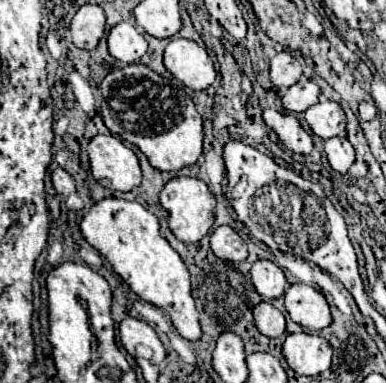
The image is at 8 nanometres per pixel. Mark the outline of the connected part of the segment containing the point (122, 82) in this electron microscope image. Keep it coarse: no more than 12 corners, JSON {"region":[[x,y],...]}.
{"region":[[108,73],[104,125],[152,167],[198,161],[202,117],[178,79]]}

